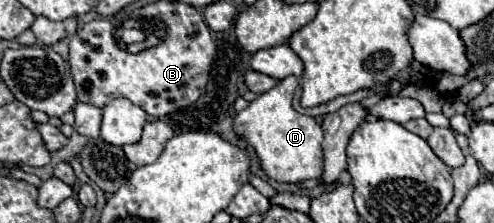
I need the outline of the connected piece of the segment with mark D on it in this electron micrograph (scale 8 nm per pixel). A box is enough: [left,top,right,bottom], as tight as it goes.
[234,75,324,183]

